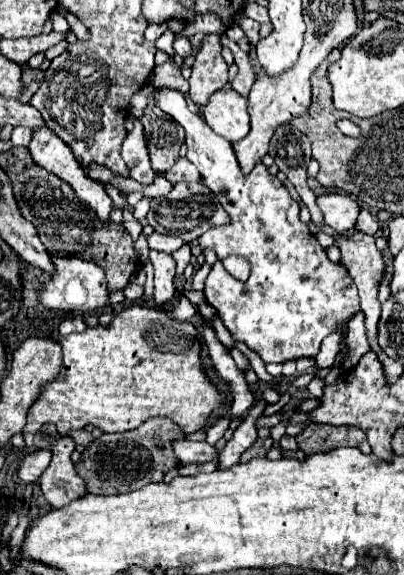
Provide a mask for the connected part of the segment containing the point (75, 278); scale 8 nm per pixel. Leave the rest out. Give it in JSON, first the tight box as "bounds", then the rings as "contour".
{"bounds":[41,257,109,313],"contour":[[[57,257],[53,259],[55,273],[51,275],[51,281],[41,287],[41,303],[49,309],[63,309],[63,311],[79,311],[89,313],[95,309],[103,309],[109,305],[109,289],[103,269],[95,265],[93,261],[83,261],[75,257]]]}

